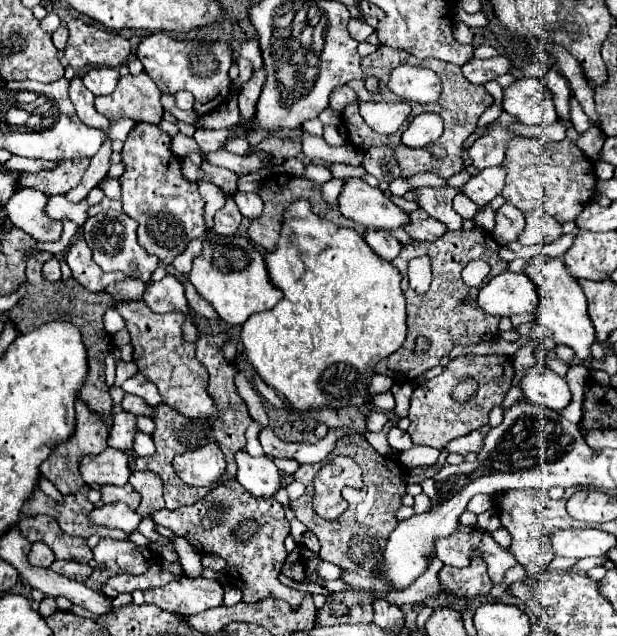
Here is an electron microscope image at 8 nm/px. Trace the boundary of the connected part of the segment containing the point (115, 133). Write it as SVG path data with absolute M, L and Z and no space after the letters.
M119 118L118 120L111 121L108 136L110 136L112 141L122 140L122 142L124 142L131 129L134 129L137 124L138 123L134 122L134 120L127 118Z

